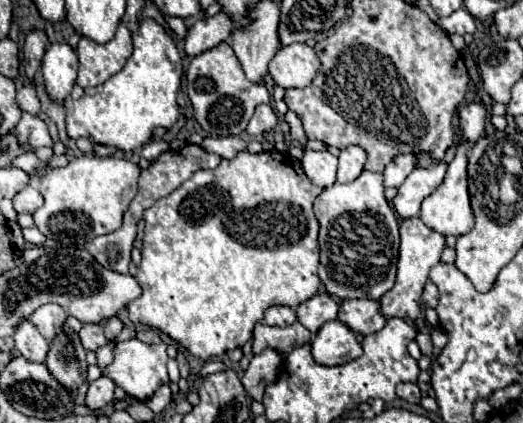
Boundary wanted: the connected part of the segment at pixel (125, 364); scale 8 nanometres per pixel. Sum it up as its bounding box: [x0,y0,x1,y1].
[104,339,168,401]

